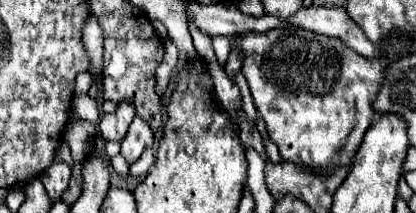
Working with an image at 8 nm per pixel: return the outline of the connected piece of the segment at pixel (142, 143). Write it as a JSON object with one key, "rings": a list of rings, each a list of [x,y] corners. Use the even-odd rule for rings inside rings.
{"rings":[[[135,117],[123,143],[121,143],[121,153],[127,159],[127,163],[135,163],[141,153],[153,145],[153,131],[149,127],[149,123],[145,123],[145,119]]]}

